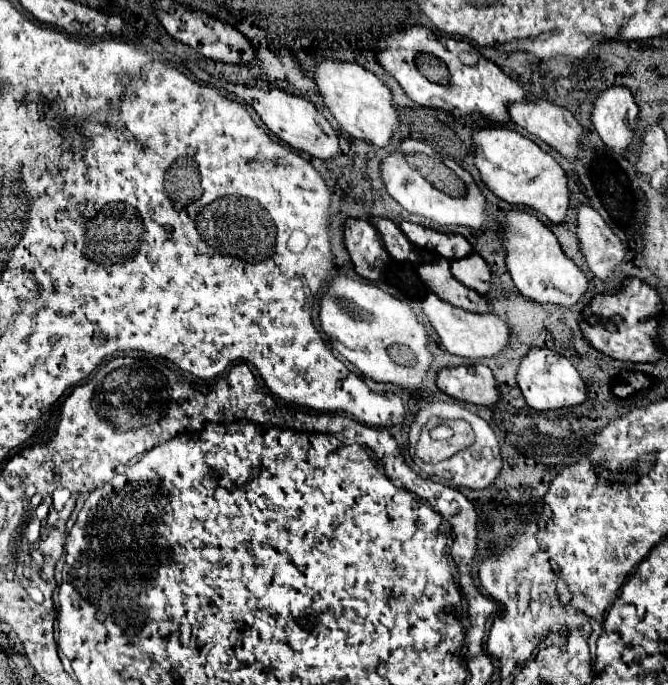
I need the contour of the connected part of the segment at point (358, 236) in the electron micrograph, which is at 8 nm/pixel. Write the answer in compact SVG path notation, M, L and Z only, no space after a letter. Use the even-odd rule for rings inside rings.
M367 219L347 221L345 247L361 277L369 281L381 279L383 269L389 263L389 253L385 251L377 229Z

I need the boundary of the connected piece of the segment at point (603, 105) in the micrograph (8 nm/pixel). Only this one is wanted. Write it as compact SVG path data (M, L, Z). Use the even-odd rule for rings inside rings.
M615 85L597 97L591 119L603 143L615 153L625 153L635 137L639 107L627 87Z

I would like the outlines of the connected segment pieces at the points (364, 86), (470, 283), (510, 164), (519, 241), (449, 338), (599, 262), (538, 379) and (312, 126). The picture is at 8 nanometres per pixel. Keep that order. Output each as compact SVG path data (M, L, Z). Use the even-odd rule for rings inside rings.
M323 59L315 67L315 83L325 99L327 109L333 113L343 131L375 147L391 145L391 139L399 129L399 115L397 107L393 105L391 89L375 73L363 69L357 63Z
M477 253L451 261L451 273L457 281L461 281L465 287L471 287L479 295L487 295L491 291L491 267Z
M479 129L475 139L475 165L487 187L511 205L523 205L545 215L551 223L561 225L565 213L569 211L571 193L567 173L561 165L545 151L541 151L533 141L525 139L517 131L509 129Z
M509 211L505 215L503 229L505 229L503 245L507 249L507 269L521 295L537 303L551 303L569 309L583 297L583 293L587 293L589 277L581 271L581 267L573 259L569 259L561 251L555 235L535 215Z
M429 293L423 299L423 313L427 315L429 323L437 331L443 347L453 355L459 355L465 359L485 359L485 357L495 357L495 355L503 353L509 345L511 327L493 313L485 313L485 315L469 313L465 309L459 309L459 307L453 307L453 305L441 301L435 293Z
M581 205L577 211L577 237L593 275L609 283L613 271L625 261L627 247L623 241L611 231L603 217L587 205Z
M531 349L521 361L517 383L527 405L537 411L575 407L589 401L589 389L587 389L589 385L581 379L575 365L567 357L561 357L551 349Z
M257 89L251 105L257 111L257 115L263 119L263 123L289 147L293 147L297 151L305 151L311 157L317 157L323 161L329 161L341 153L337 131L315 109L313 103L309 103L297 95L289 95L281 89Z

